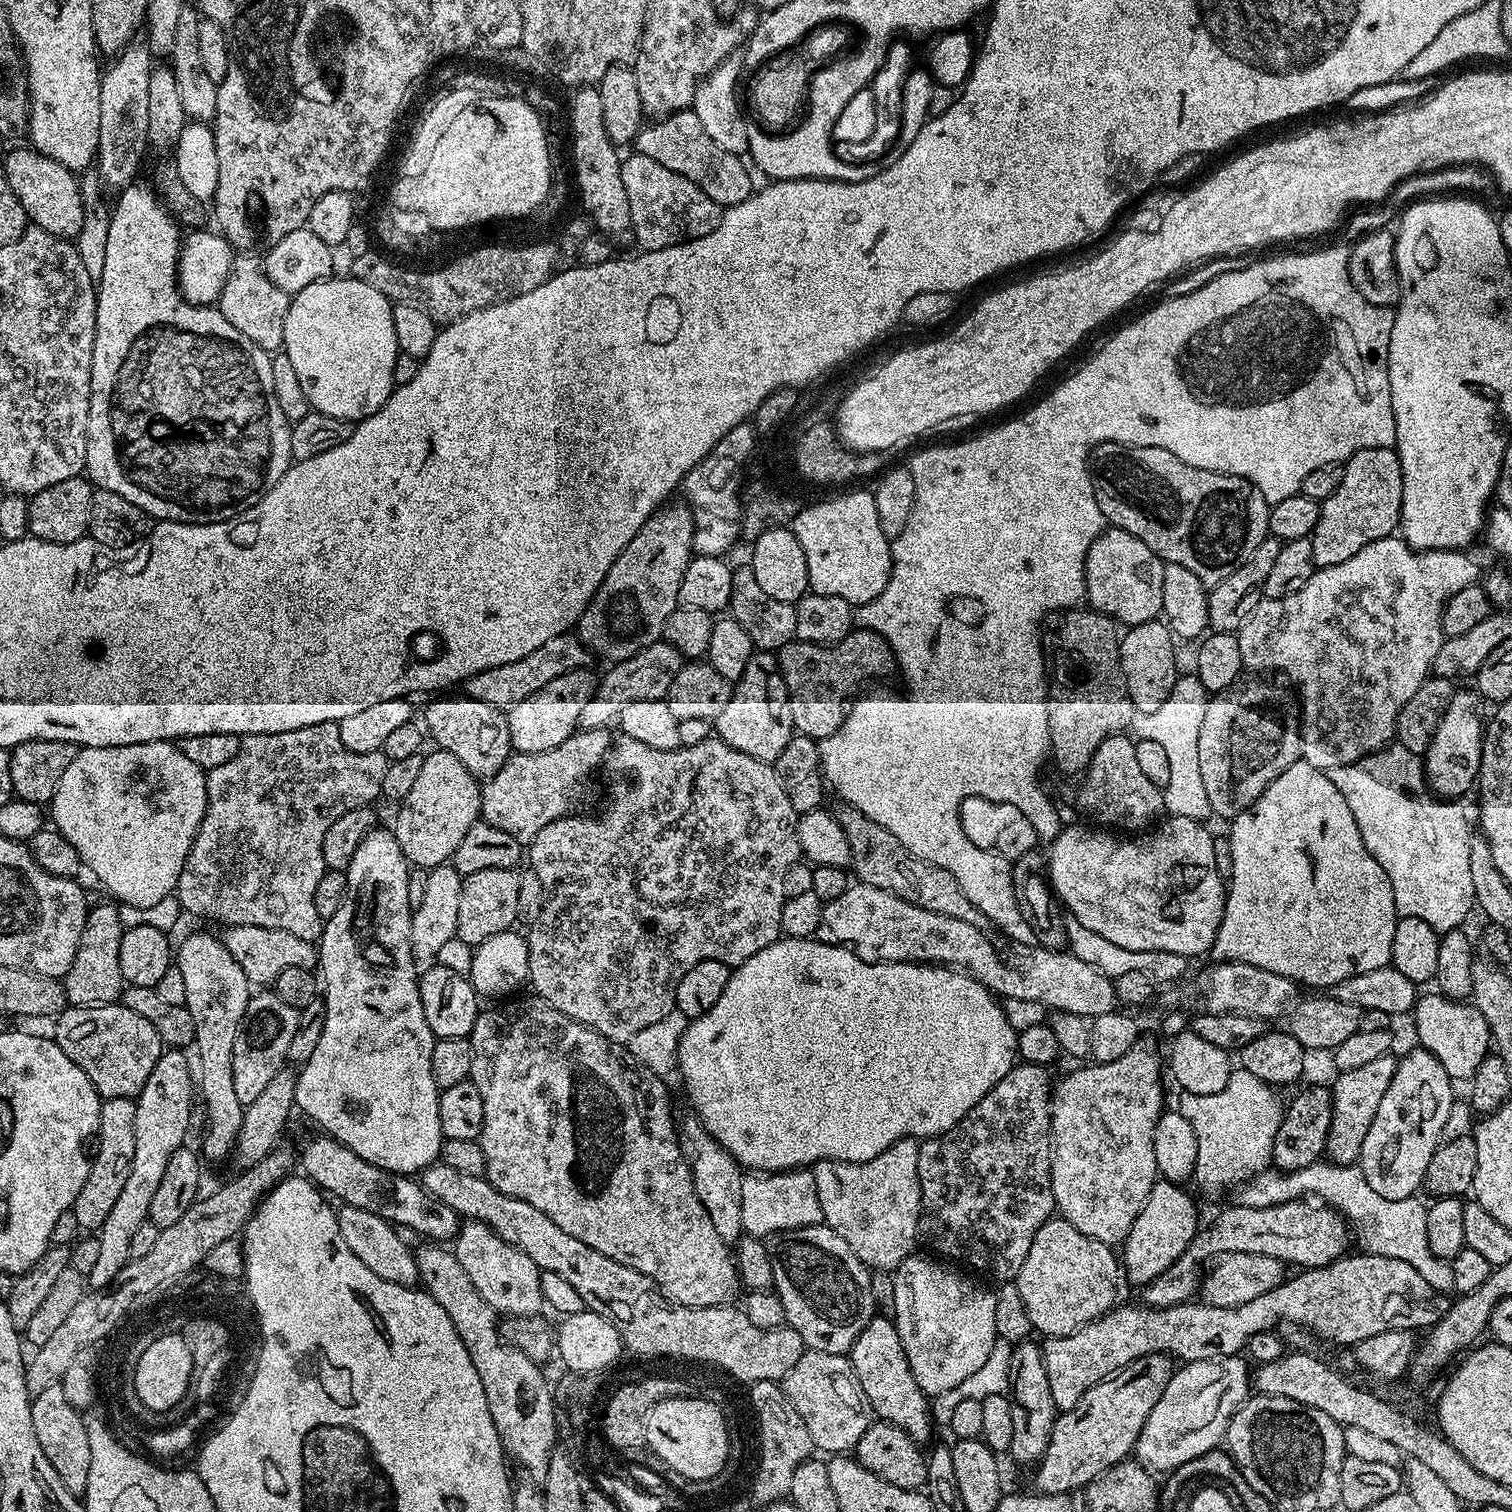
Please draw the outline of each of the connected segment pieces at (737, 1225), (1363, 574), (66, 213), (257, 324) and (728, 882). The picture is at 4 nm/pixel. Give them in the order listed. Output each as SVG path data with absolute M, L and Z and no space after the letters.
M691 1119L685 1124L683 1121L679 1129L680 1151L688 1161L694 1190L702 1206L706 1206L706 1214L710 1214L710 1222L714 1230L718 1230L718 1238L722 1238L722 1242L726 1242L729 1246L735 1245L745 1235L742 1226L742 1182L745 1173L735 1158L704 1129L699 1119Z
M1393 534L1378 542L1370 542L1370 546L1362 546L1362 550L1358 550L1358 554L1354 554L1354 558L1346 558L1346 562L1342 562L1338 566L1317 568L1316 573L1310 578L1310 582L1306 582L1306 586L1302 586L1302 590L1298 590L1298 594L1290 594L1286 598L1274 598L1273 600L1261 599L1260 604L1254 606L1254 610L1248 615L1246 622L1242 622L1242 626L1235 633L1238 638L1238 650L1242 650L1242 662L1249 673L1251 671L1252 674L1281 672L1290 683L1300 687L1300 700L1298 699L1300 755L1307 764L1325 770L1334 766L1346 766L1393 743L1398 714L1402 710L1402 706L1406 706L1406 702L1410 702L1410 698L1414 698L1418 686L1422 686L1422 682L1428 679L1430 669L1433 667L1440 649L1440 642L1445 639L1444 631L1440 625L1444 603L1454 594L1458 594L1458 590L1462 590L1467 584L1477 583L1478 577L1481 575L1479 566L1474 561L1467 560L1464 555L1465 553L1460 550L1417 552L1403 538Z
M31 146L23 147L14 149L5 158L2 175L18 202L22 202L22 210L35 227L71 241L82 230L85 210L77 173L71 172L60 162L54 162L54 158L46 158Z
M240 254L232 261L232 269L220 291L218 307L222 318L236 327L254 346L269 354L276 354L284 347L286 314L290 303L289 293L284 292L264 272L261 257L256 254Z
M621 735L609 748L602 761L602 773L608 783L608 796L612 801L601 810L600 816L576 816L569 814L542 826L538 834L527 845L526 860L529 860L531 871L542 882L544 901L535 920L531 921L528 942L528 980L536 987L535 995L544 1000L554 1010L562 1010L574 1022L582 1022L598 1034L610 1038L615 1044L627 1045L638 1030L658 1022L670 1014L676 1007L676 987L682 982L682 974L690 966L698 966L703 960L722 962L735 966L754 958L758 950L766 950L774 941L781 939L780 923L782 906L785 902L782 882L786 879L786 870L801 859L802 853L796 821L798 814L782 790L775 767L764 764L742 750L734 750L724 740L709 738L698 742L698 746L681 746L674 750L654 750L638 738Z

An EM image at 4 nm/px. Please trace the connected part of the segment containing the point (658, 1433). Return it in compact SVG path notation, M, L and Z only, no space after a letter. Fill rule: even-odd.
M698 1397L662 1401L646 1421L646 1447L683 1476L704 1476L712 1482L727 1468L724 1461L724 1424L716 1416L716 1404Z

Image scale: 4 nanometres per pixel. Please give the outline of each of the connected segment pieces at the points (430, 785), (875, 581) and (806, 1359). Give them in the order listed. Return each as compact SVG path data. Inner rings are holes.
M432 750L424 756L422 771L406 798L399 801L394 825L400 855L408 859L409 865L431 870L451 861L470 826L481 819L480 785L481 781L472 776L454 754Z
M871 491L848 492L833 500L805 503L794 518L791 530L802 545L802 554L806 554L811 591L842 598L853 606L870 602L882 594L892 573L892 546L890 537L882 534L878 506L874 506Z
M806 1350L798 1362L794 1362L791 1370L784 1375L782 1381L784 1393L790 1398L794 1410L802 1414L802 1422L806 1422L806 1430L810 1430L810 1438L817 1449L827 1454L848 1454L855 1449L856 1443L866 1434L866 1430L874 1423L874 1413L868 1400L862 1394L862 1386L852 1369L848 1356L838 1354L822 1354Z

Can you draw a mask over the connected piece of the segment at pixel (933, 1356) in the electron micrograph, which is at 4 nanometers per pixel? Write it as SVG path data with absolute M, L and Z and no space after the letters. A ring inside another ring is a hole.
M919 1254L907 1256L894 1269L896 1277L892 1280L892 1308L896 1311L894 1323L898 1338L904 1340L906 1362L910 1362L914 1378L929 1398L974 1374L987 1352L994 1350L998 1339L994 1326L995 1291L932 1260Z

